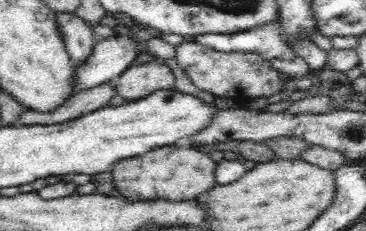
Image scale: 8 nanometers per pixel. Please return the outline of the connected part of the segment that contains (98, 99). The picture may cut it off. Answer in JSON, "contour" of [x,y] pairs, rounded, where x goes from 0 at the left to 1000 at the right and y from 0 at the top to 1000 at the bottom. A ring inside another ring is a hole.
{"contour":[[[311,355],[251,377],[221,398],[205,398],[178,446],[134,489],[98,489],[96,481],[66,481],[46,545],[134,545],[178,532],[199,515],[219,515],[254,481],[284,468],[320,407]]]}

